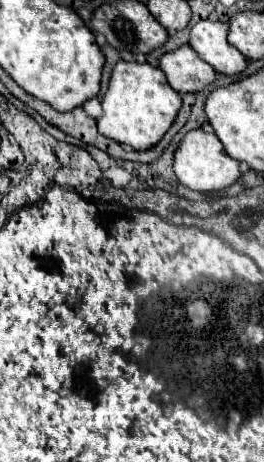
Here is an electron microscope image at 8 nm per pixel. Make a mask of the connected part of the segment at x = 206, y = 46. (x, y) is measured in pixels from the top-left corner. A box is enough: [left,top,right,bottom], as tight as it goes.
[189,20,247,76]

